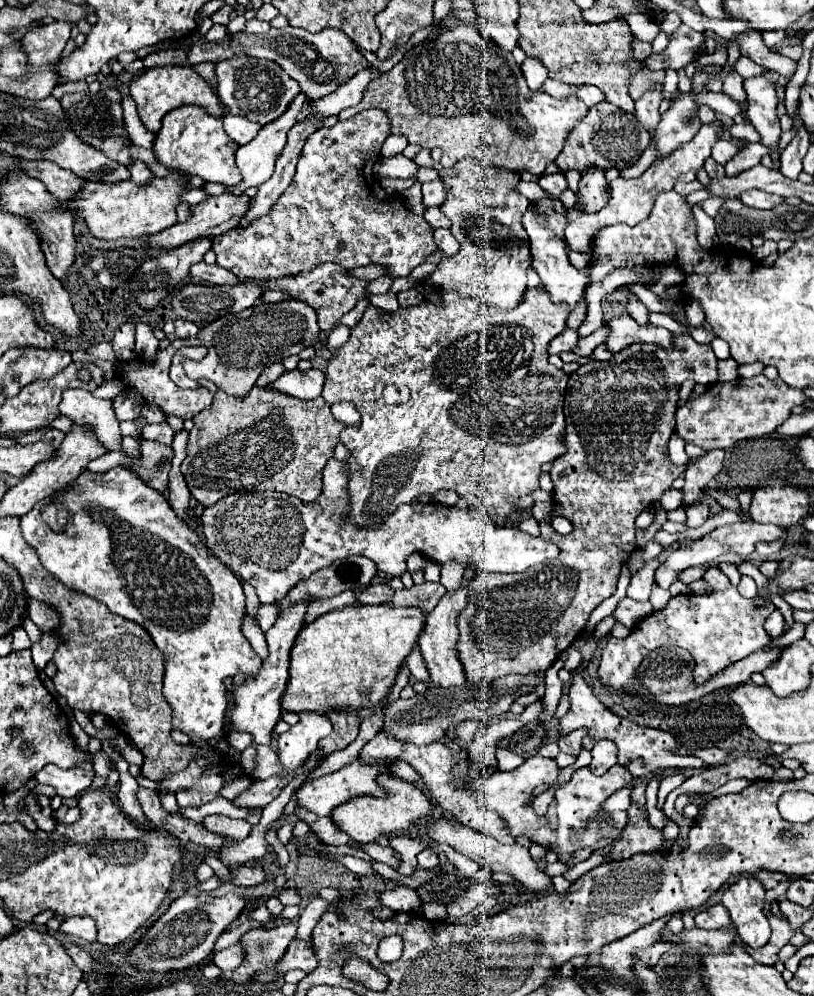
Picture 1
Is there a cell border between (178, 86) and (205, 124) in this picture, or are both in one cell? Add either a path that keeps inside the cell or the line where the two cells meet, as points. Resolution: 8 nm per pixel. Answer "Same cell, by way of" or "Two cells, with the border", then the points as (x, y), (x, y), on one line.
Two cells, with the border (155, 134), (159, 132), (161, 121), (169, 111), (177, 107), (184, 107), (185, 105), (201, 106), (213, 117), (222, 118)

